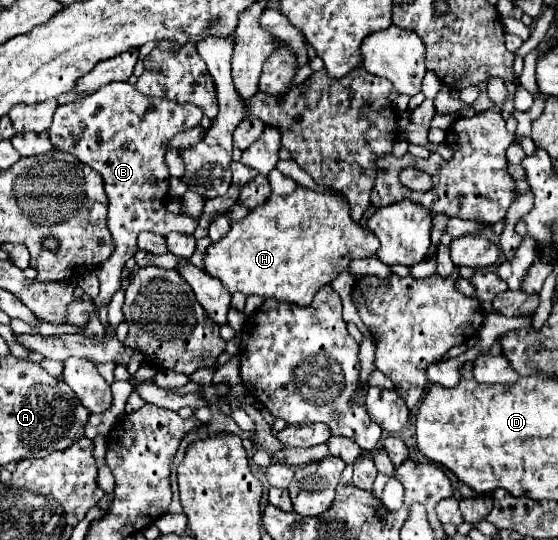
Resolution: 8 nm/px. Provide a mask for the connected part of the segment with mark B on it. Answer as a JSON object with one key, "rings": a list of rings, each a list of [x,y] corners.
{"rings":[[[137,50],[123,52],[113,60],[103,60],[101,64],[97,64],[97,68],[93,68],[93,72],[77,80],[75,92],[87,98],[59,106],[49,130],[49,140],[53,148],[73,154],[85,166],[91,166],[103,176],[103,186],[109,198],[107,226],[113,236],[115,250],[113,256],[97,268],[101,292],[93,300],[95,314],[83,330],[85,336],[93,336],[95,340],[101,340],[101,336],[105,336],[105,328],[97,312],[103,304],[111,302],[113,294],[119,290],[125,262],[137,252],[139,232],[149,230],[165,236],[169,232],[193,234],[197,228],[197,220],[193,220],[191,216],[177,216],[165,210],[165,152],[169,140],[175,134],[197,126],[204,113],[193,104],[177,104],[173,100],[145,96],[137,92],[129,82],[115,82],[129,80],[129,76],[133,74],[135,58]]]}

